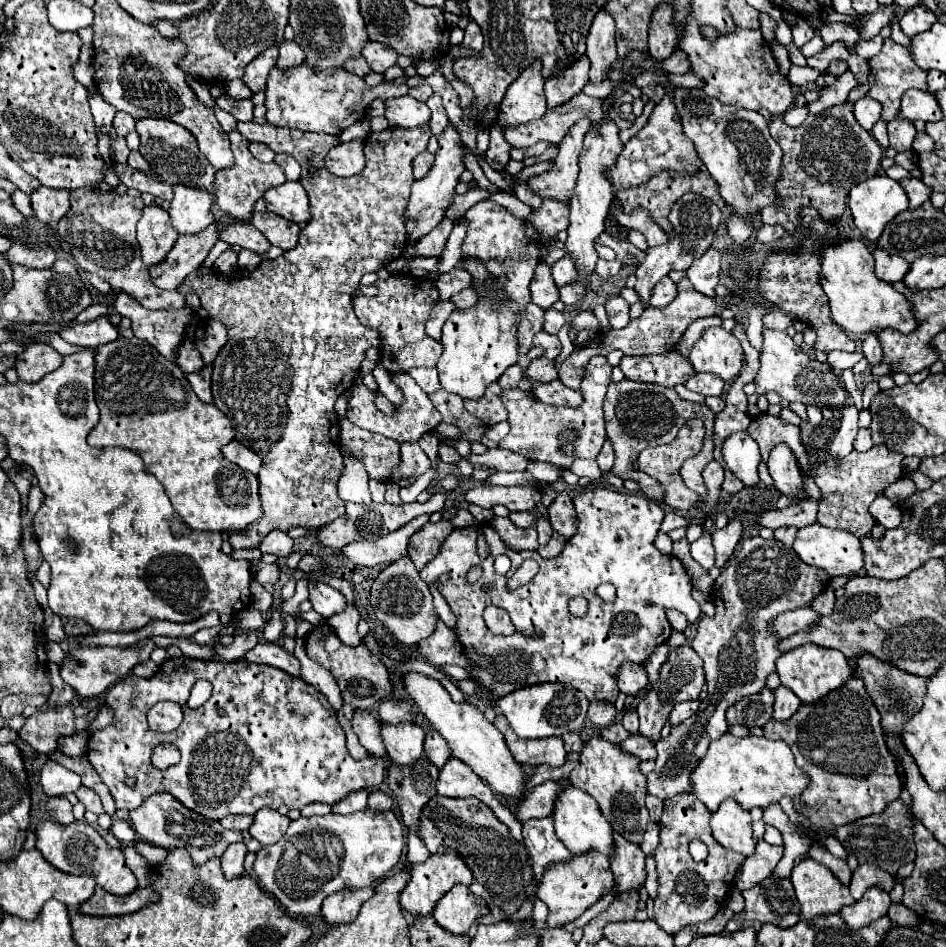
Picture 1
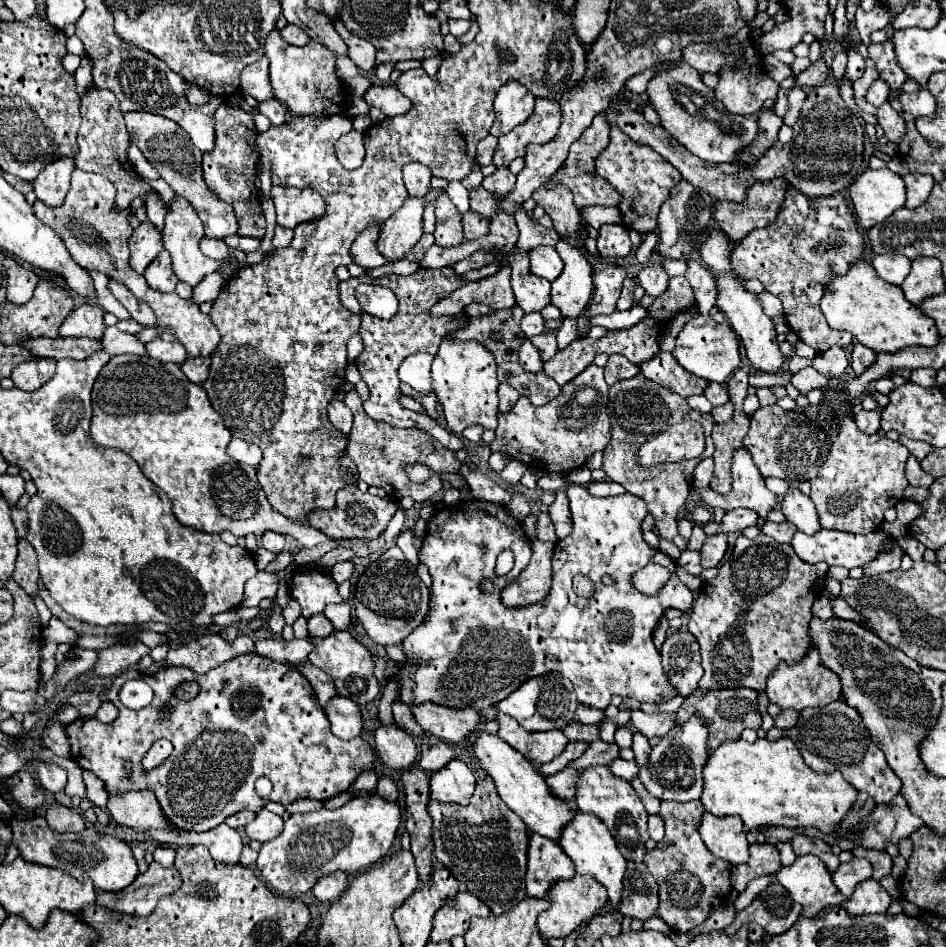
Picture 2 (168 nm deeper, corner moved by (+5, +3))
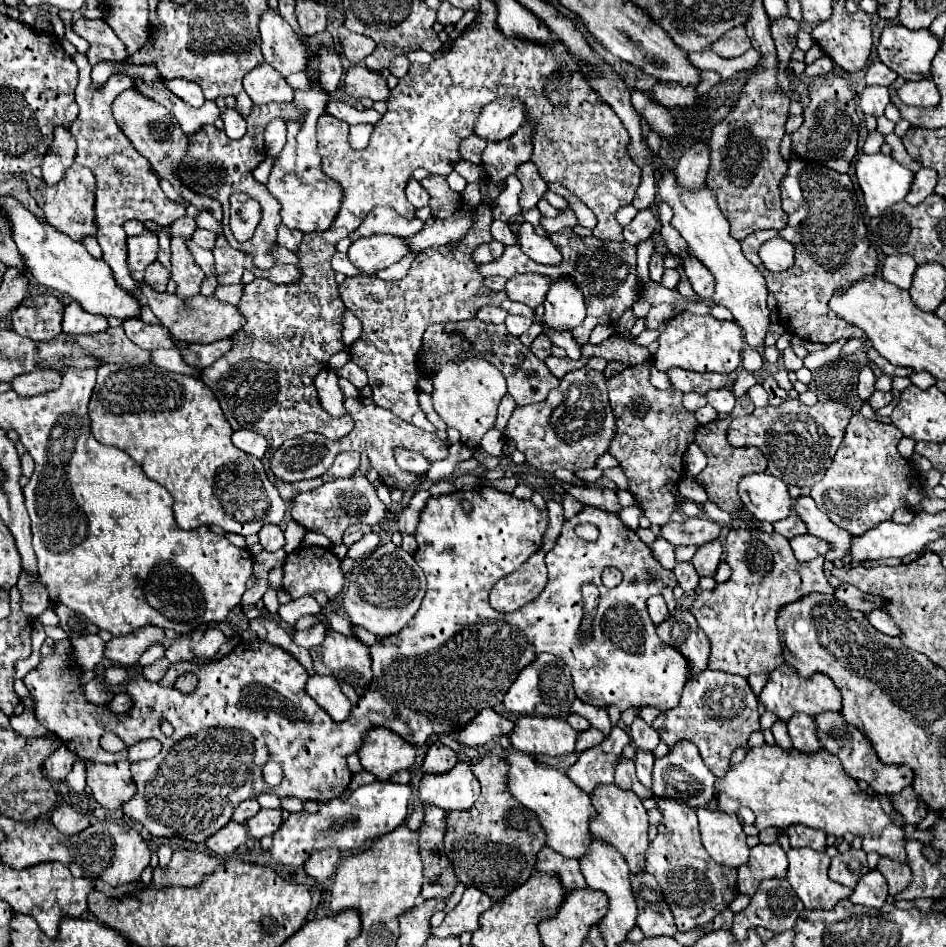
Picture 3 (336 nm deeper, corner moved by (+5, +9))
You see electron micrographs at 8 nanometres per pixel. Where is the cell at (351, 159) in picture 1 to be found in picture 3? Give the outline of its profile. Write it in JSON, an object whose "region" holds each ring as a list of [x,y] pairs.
{"region":[[[363,123],[363,125],[351,125],[351,133],[349,133],[349,143],[355,149],[365,149],[369,143],[369,137],[373,133],[375,125]]]}

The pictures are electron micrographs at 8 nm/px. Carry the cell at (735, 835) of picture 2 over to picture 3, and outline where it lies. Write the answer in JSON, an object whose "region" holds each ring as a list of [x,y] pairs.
{"region":[[[697,809],[697,815],[699,815],[699,829],[701,829],[701,841],[703,841],[703,847],[707,849],[707,853],[711,855],[713,861],[717,861],[719,865],[725,865],[725,867],[741,867],[747,863],[749,859],[749,847],[745,843],[745,833],[743,833],[743,827],[739,823],[739,817],[737,815],[727,815],[723,811],[717,811],[717,809]]]}

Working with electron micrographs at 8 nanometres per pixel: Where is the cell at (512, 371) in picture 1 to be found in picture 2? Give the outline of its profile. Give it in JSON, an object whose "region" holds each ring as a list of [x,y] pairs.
{"region":[[[501,383],[499,385],[499,411],[509,411],[511,405],[517,401],[519,393],[513,391],[513,387],[509,383]]]}

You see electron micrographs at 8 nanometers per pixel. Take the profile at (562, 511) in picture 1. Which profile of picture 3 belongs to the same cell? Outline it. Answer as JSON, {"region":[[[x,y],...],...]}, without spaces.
{"region":[[[567,493],[567,495],[563,495],[563,509],[565,509],[565,519],[571,519],[583,511],[583,503]]]}

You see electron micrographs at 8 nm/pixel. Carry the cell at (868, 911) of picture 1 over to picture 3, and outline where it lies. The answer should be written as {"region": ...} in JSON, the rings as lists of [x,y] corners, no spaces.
{"region":[[[869,871],[863,875],[849,897],[855,905],[865,905],[865,907],[875,907],[879,909],[885,899],[887,899],[887,881],[879,871]]]}

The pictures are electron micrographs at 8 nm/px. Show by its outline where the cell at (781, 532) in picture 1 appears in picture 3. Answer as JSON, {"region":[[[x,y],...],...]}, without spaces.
{"region":[[[789,515],[787,519],[781,519],[777,523],[773,523],[775,531],[787,539],[797,537],[797,535],[805,535],[807,533],[807,525],[801,521],[799,515]]]}

